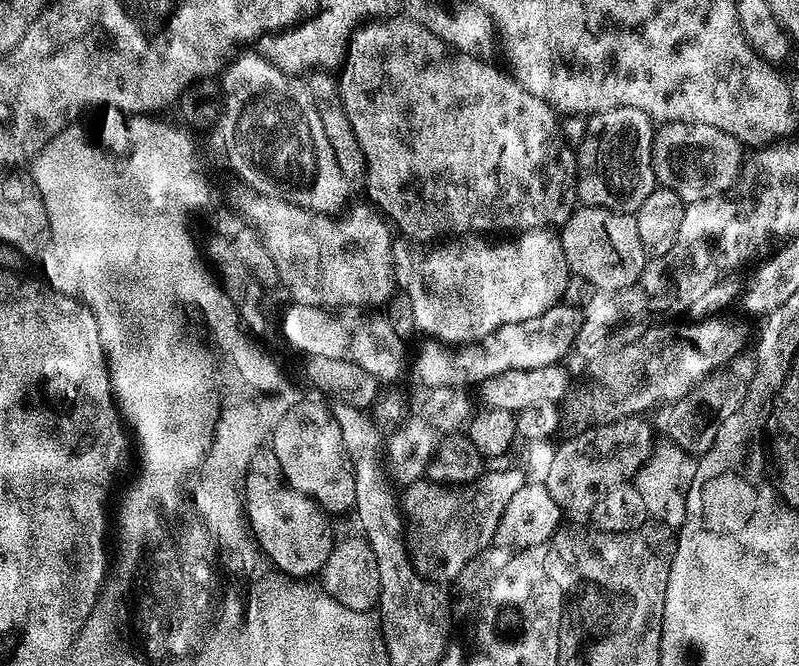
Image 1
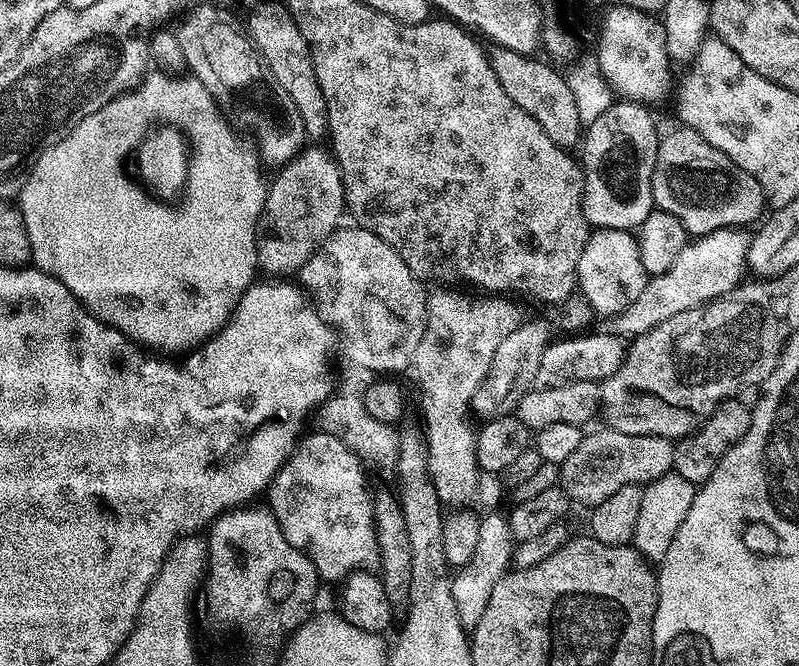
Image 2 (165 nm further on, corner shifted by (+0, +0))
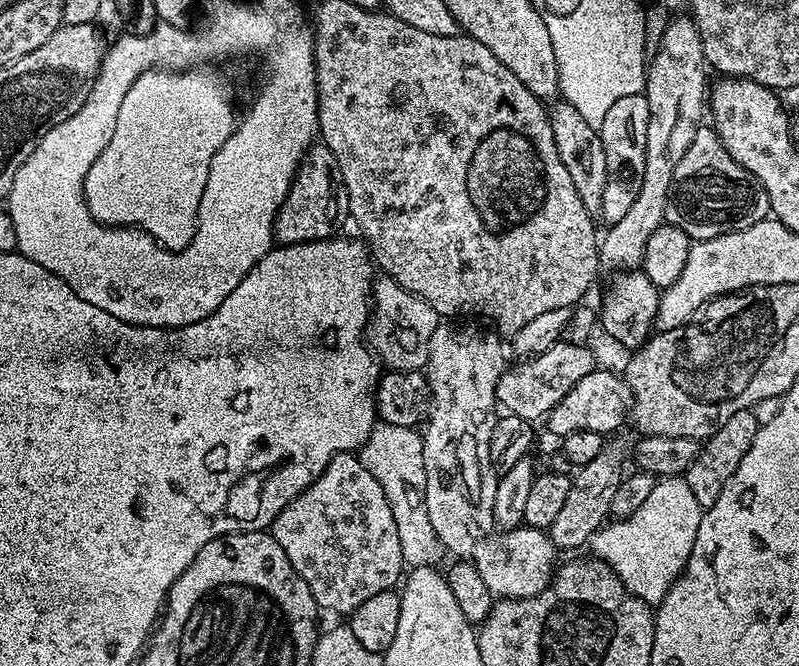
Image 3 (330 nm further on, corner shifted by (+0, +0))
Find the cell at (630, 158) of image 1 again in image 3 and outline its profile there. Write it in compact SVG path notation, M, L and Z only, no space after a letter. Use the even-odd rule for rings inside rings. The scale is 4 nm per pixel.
M636 93L615 102L598 127L602 150L606 152L606 190L602 190L602 206L599 211L599 215L604 216L605 225L622 222L630 206L634 206L638 192L642 190L643 175L646 174L647 125L648 97Z

